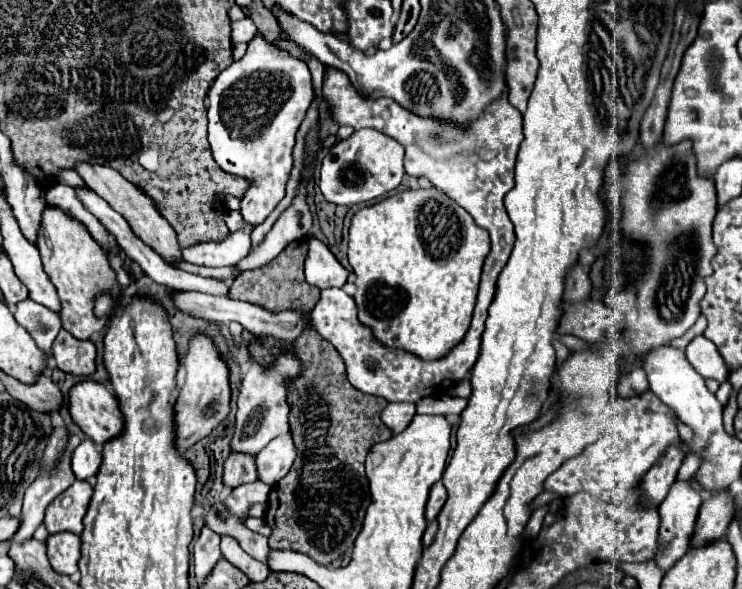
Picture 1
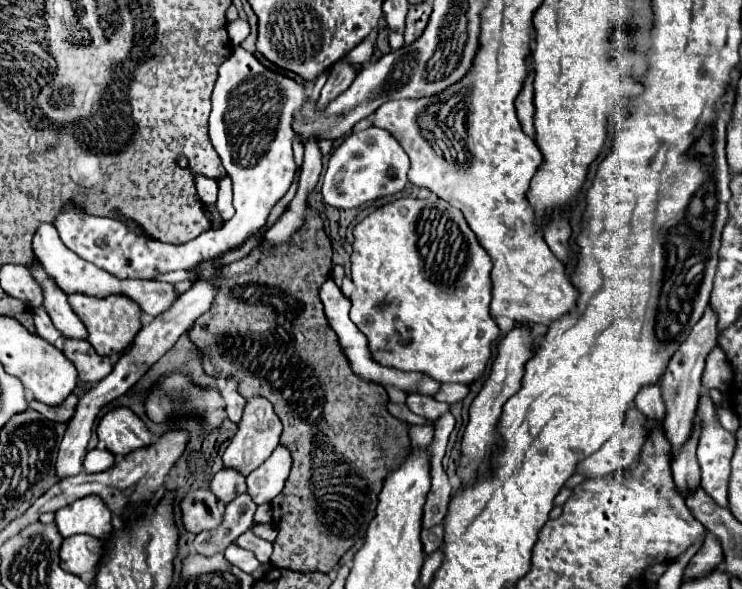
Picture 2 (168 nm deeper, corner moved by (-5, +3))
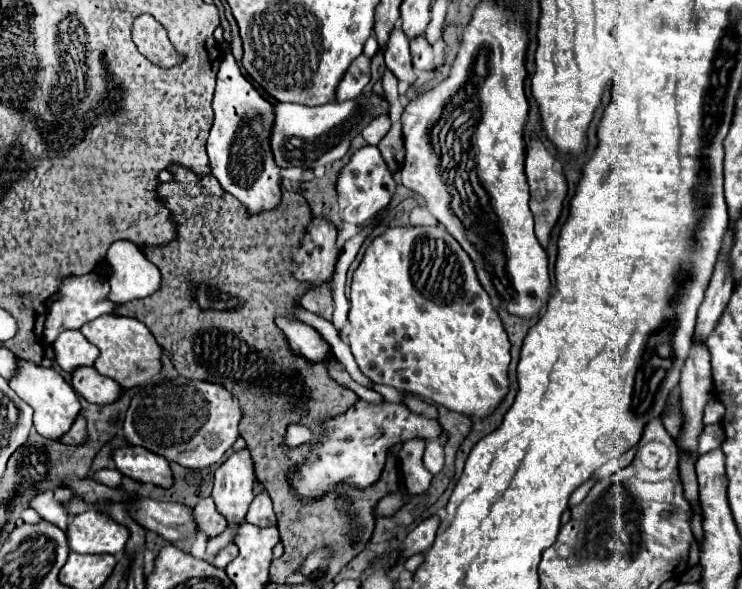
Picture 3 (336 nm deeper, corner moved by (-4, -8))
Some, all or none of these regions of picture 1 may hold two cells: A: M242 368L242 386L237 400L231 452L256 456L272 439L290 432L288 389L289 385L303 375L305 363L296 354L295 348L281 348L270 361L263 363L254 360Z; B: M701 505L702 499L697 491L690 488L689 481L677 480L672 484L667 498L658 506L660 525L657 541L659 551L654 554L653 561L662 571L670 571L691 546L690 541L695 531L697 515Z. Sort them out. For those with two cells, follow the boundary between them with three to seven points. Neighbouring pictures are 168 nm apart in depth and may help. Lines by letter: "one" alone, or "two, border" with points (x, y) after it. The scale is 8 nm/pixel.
A: one
B: one

